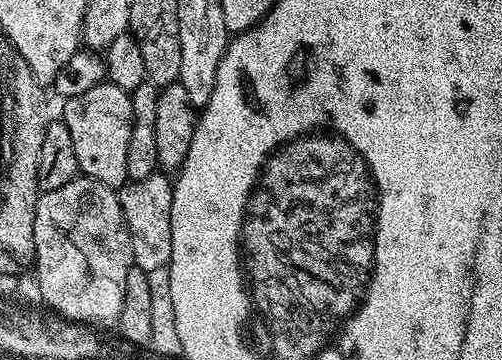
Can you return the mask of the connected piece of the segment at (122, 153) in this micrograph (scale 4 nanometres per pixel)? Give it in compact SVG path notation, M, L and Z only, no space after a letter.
M105 82L86 90L86 94L67 97L63 101L62 119L74 141L74 155L78 157L81 173L89 180L102 182L119 190L129 183L126 174L126 153L132 129L132 98L130 93Z

